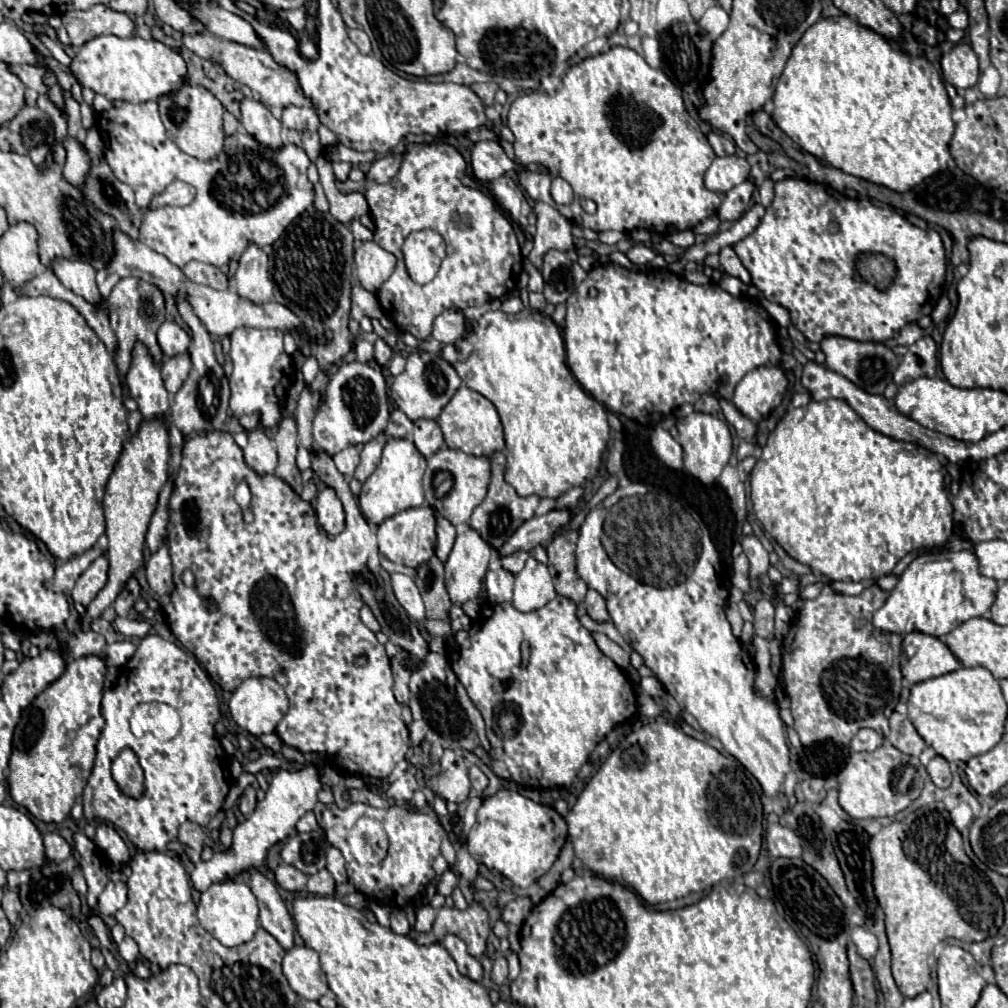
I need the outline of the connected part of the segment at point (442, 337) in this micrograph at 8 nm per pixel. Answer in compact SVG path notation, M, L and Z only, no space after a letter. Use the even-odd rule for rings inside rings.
M446 310L434 320L432 338L442 344L456 344L468 332L468 318L462 310Z

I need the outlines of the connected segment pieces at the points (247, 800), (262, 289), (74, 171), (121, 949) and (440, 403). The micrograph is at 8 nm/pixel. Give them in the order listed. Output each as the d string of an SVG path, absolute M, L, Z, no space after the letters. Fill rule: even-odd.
M248 788L248 790L242 794L242 798L240 798L240 812L242 812L244 816L248 816L254 808L256 808L256 792L254 792L252 788Z
M248 246L234 274L234 288L238 296L258 304L272 300L275 286L268 270L269 256L258 246Z
M66 140L64 146L66 146L66 152L68 152L66 166L64 166L64 178L70 184L80 186L80 182L84 182L84 174L88 172L88 166L92 164L90 156L76 140Z
M124 938L124 942L118 946L118 954L132 966L136 964L136 958L138 958L138 946L132 938Z
M410 354L404 374L396 376L390 384L390 396L398 404L398 408L412 422L416 422L420 418L438 420L438 414L450 402L450 398L456 394L456 390L460 386L462 386L462 380L456 374L456 370L452 370L452 366L446 364L438 354L432 354L432 356L428 356L428 354ZM422 358L430 358L428 368L426 368L426 362Z

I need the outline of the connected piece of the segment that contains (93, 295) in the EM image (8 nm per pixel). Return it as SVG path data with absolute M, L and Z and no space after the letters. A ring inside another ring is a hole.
M58 258L52 264L54 274L58 276L58 280L72 290L74 294L86 298L88 302L96 302L100 300L98 288L96 288L96 270L88 264L88 262L80 262L80 260L64 260Z

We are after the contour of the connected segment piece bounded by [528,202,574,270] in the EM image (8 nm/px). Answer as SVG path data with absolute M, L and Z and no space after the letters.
M536 202L534 212L538 216L538 222L536 222L538 232L534 236L534 248L528 254L528 260L532 266L540 270L544 262L544 254L548 250L568 251L574 248L573 224L554 206L548 206L544 202Z

